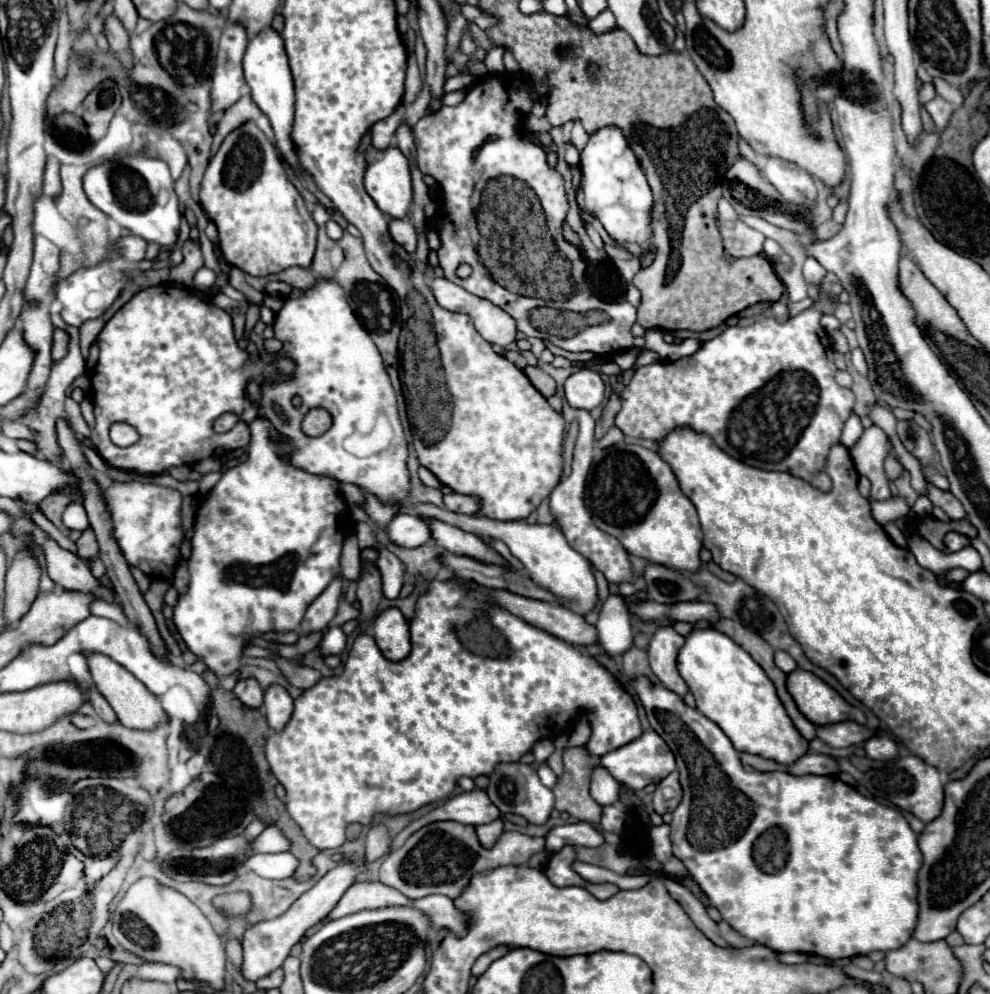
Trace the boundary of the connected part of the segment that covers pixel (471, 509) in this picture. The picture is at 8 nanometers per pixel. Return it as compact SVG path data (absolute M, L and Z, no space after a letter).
M447 494L443 496L443 502L445 502L445 508L451 510L451 512L457 512L457 514L475 514L479 510L477 506L477 500L473 496L463 496L463 494Z

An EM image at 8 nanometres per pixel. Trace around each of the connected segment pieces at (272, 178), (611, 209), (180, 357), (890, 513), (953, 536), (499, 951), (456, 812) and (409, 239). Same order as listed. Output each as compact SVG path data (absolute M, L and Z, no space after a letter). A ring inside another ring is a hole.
M245 122L223 140L219 152L209 160L199 196L205 212L219 230L219 248L223 252L223 258L231 266L237 266L251 276L267 276L277 274L279 270L285 270L289 266L311 264L315 252L317 224L307 212L303 196L289 182L275 144L259 130L255 122Z
M603 128L589 138L581 154L581 172L585 176L585 206L595 214L609 236L635 244L647 242L651 234L651 188L645 180L639 160L633 156L631 148L625 144L625 138L621 136L621 132L617 132L617 128Z
M171 282L145 288L137 292L115 316L105 324L99 338L99 362L91 376L91 400L95 406L95 428L91 432L91 440L103 460L109 466L121 470L133 470L139 474L161 474L173 466L193 466L205 458L221 458L223 454L245 448L251 440L249 428L243 422L237 422L229 432L217 434L213 430L215 420L225 414L241 414L243 412L243 396L245 386L251 378L261 382L263 378L285 380L293 372L291 360L253 360L247 352L239 350L231 316L211 304L205 298L199 298L193 290L177 288ZM113 422L127 422L137 428L139 442L129 448L117 448L109 440L109 426Z
M889 498L885 502L879 502L879 500L869 500L869 506L871 506L871 516L877 524L885 526L893 520L897 520L899 516L903 516L907 512L905 508L905 502L901 498Z
M947 532L947 536L945 536L945 550L947 550L949 554L965 548L967 544L969 544L967 536L963 536L963 534L959 534L959 532Z
M497 946L497 948L489 950L487 954L479 956L479 960L477 960L477 962L475 962L475 966L473 966L473 974L475 974L475 978L479 978L479 976L489 968L489 964L491 964L493 960L501 958L503 954L507 954L507 948L505 948L505 946Z
M475 788L471 792L457 794L457 796L451 796L449 800L445 800L443 806L437 806L435 810L431 810L429 814L413 820L405 830L401 830L391 842L391 852L401 848L413 832L417 832L419 828L423 828L431 822L455 820L455 822L461 822L461 824L479 826L479 824L489 824L489 822L497 820L499 816L501 816L501 812L497 810L495 804L491 804L491 800L487 798L487 794L483 790Z
M403 218L403 220L391 220L389 222L389 234L391 238L403 246L409 254L415 252L415 246L417 246L417 232L415 232L415 226Z

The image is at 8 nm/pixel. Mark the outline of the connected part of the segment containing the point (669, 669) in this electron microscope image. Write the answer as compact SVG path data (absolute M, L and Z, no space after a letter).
M657 628L649 644L649 664L653 674L667 690L679 696L687 694L687 684L681 680L675 668L677 652L683 642L685 642L683 636L679 636L673 628Z

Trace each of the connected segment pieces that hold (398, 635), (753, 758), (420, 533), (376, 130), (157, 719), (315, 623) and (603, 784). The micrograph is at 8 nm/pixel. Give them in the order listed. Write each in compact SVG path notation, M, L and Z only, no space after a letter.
M397 608L381 612L373 622L371 634L387 660L403 660L411 650L409 624Z
M741 752L741 762L745 766L751 766L751 768L759 770L759 772L773 772L773 770L779 768L777 762L773 762L769 758L763 758L763 756L757 756L757 754L749 754L749 752Z
M399 512L385 528L385 536L389 542L403 546L403 548L417 548L431 540L429 526L421 516Z
M401 104L391 116L385 120L379 120L371 126L371 146L377 150L385 150L391 144L393 132L397 130L397 124L401 124L401 116L405 114L405 106Z
M91 652L91 654L85 654L85 658L87 658L89 670L91 670L91 678L93 678L97 690L105 696L109 706L115 710L115 714L117 714L121 724L125 724L127 728L151 730L151 728L159 726L165 720L165 710L161 708L157 698L127 668L123 668L121 664L117 664L115 660L111 660L105 654Z
M335 578L319 598L313 600L313 604L307 608L307 614L301 622L301 634L309 636L313 632L325 632L329 622L335 618L337 614L337 606L339 606L339 598L341 598L341 578Z
M597 766L593 770L593 780L591 780L591 798L601 806L609 806L619 800L619 792L621 786L617 784L617 780L613 780L613 776L605 772L605 768Z

